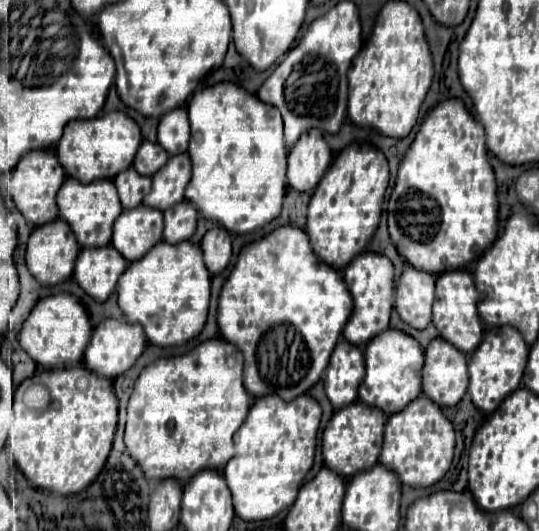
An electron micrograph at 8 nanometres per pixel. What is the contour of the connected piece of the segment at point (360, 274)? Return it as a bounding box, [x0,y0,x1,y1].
[344,253,394,345]

